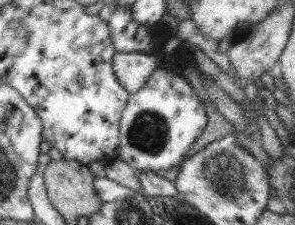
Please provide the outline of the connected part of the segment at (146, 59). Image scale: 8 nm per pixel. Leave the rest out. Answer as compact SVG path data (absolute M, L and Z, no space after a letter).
M142 51L129 53L116 52L112 60L117 82L121 83L127 93L135 93L147 84L147 79L161 67L154 55Z

